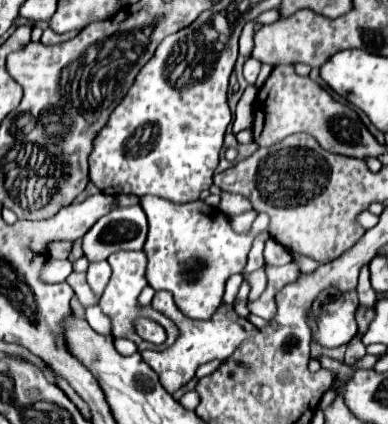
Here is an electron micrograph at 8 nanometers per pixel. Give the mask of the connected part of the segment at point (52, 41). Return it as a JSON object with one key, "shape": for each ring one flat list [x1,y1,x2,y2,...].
{"shape":[[44,29,44,33,42,33,42,45,58,45,60,41,72,39,72,37,76,37,76,35,78,35,76,31,72,31,72,33,62,33,62,35,58,35,58,33,54,33,52,29]]}

